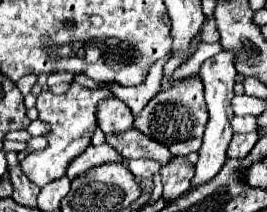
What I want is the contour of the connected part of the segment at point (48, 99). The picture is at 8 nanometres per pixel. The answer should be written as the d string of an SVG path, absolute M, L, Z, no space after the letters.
M71 83L71 87L63 95L55 95L51 91L41 91L37 95L35 107L39 111L39 119L51 123L53 131L51 131L51 135L47 135L49 147L27 155L25 161L21 163L21 171L29 177L29 181L33 181L37 187L45 187L47 183L65 175L69 161L75 159L79 153L83 153L83 149L89 145L89 139L97 127L95 105L103 97L109 97L109 95L111 93L107 89L87 89L77 83Z

